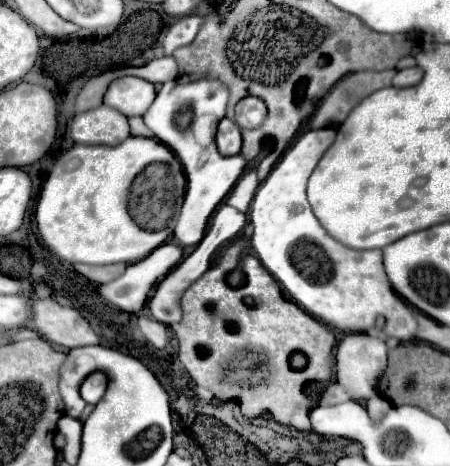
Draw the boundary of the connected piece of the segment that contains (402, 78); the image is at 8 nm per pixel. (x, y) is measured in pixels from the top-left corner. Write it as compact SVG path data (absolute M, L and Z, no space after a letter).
M410 67L410 69L402 69L396 73L392 85L396 87L410 87L416 85L422 79L422 69L420 67Z

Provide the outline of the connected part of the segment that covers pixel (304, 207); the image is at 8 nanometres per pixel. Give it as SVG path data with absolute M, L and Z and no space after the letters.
M314 129L298 135L284 151L252 199L252 247L288 297L328 327L342 333L368 333L376 327L378 317L384 317L382 331L400 343L410 343L416 339L416 317L394 293L382 267L382 249L356 251L344 247L324 231L306 199L306 183L334 139L336 129Z

